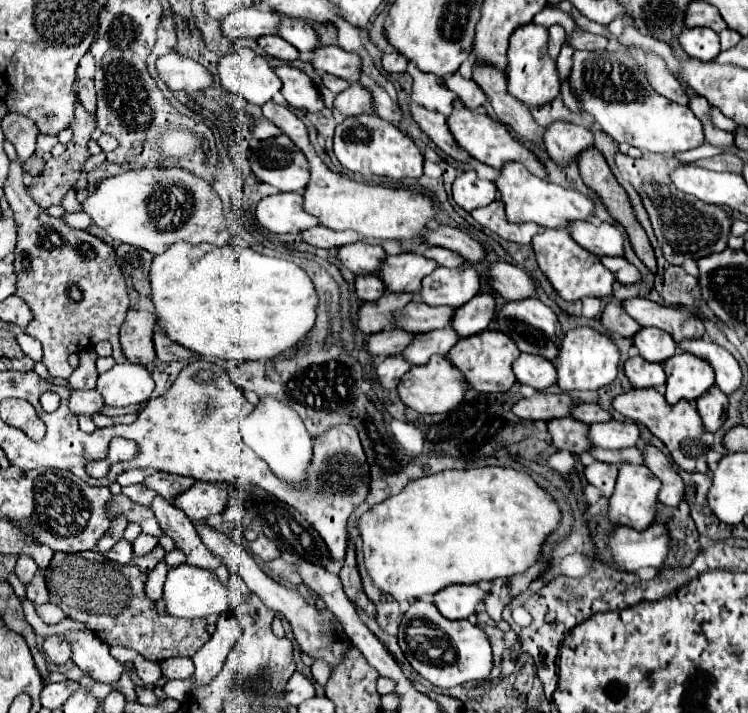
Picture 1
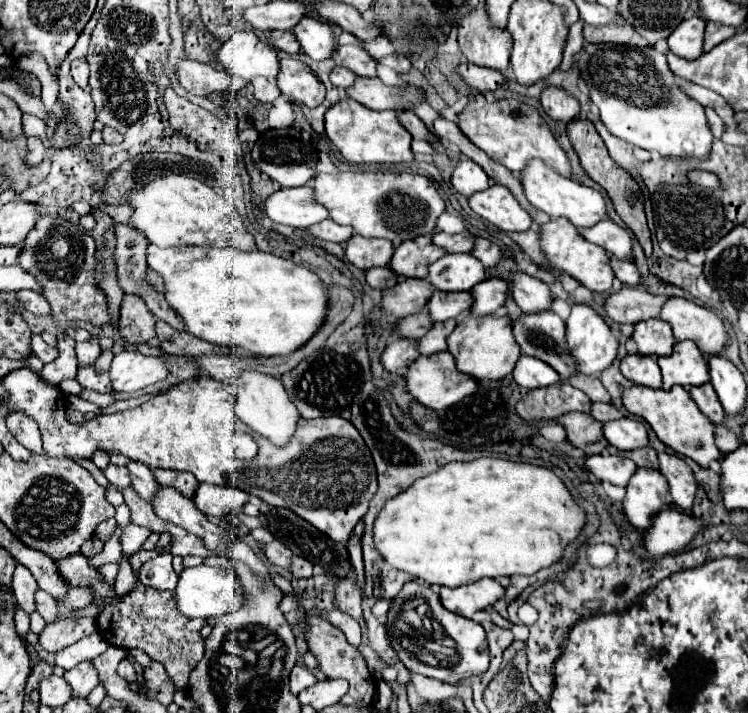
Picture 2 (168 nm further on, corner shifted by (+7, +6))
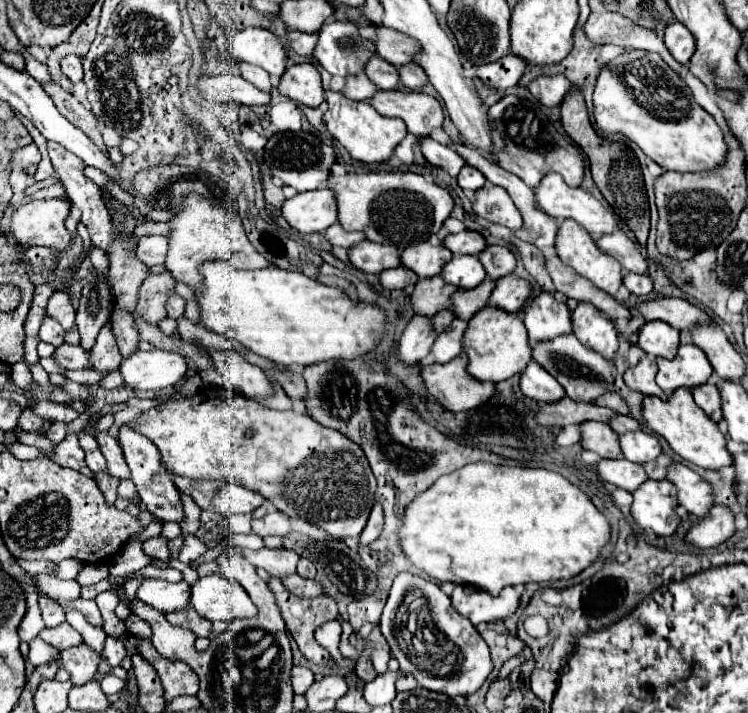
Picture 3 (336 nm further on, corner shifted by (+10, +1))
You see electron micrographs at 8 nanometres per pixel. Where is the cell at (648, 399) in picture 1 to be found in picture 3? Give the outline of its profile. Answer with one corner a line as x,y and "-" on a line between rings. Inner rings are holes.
676,389
666,401
662,401
660,397
644,397
642,417
648,429
662,435
672,451
678,453
682,459
702,469
720,469
724,465
732,465
732,455
726,451
724,435
718,431
718,425
694,403
688,389

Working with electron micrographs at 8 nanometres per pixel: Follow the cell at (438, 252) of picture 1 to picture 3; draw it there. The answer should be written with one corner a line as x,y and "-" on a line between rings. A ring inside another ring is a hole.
462,231
456,235
448,235
442,241
454,255
478,255
486,247
486,239
478,231

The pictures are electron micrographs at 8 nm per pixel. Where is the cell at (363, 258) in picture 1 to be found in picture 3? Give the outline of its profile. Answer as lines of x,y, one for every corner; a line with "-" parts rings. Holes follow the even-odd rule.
368,239
350,247
348,259
356,269
360,269
364,273
380,273
382,269
400,265
400,257
398,257
398,251
394,245
370,243

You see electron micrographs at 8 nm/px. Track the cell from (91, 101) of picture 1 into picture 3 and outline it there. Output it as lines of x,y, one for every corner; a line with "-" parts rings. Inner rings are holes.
68,55
68,57
64,57
60,63
62,63
62,73
64,73
72,83
78,83
78,81
84,79
84,69
82,69
80,57

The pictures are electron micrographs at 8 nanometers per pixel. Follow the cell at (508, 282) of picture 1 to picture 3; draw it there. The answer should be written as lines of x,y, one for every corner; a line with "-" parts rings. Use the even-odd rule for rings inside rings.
540,291
538,295
532,297
532,303
524,307
522,319
528,329
530,343
548,341
554,339
556,335
572,331
570,311
566,303
558,303
554,295
546,291

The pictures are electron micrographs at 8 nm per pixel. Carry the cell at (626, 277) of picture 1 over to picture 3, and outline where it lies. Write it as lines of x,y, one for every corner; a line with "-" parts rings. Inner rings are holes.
626,273
622,283
626,289
634,295
648,295
652,291
652,281
648,275
638,275
638,273

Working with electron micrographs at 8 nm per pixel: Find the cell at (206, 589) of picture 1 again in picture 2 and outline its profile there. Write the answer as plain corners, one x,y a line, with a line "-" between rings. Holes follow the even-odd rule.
195,566
185,568
177,584
177,608
189,618
221,618
227,612
235,612
243,606
243,586
235,568
209,568

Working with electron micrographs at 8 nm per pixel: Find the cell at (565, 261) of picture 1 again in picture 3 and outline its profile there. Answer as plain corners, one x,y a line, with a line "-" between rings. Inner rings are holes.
564,219
564,221
560,223
560,227
558,227
558,237
556,237
556,245
554,245
554,247
556,247
556,255
560,257
560,261
562,261
564,265
570,265
578,275
582,275
582,277
586,277
588,281
592,281
592,283
594,283
598,289
602,289
604,293
614,295
616,289
622,285
622,265
620,265
614,257
602,253
602,251
594,245
594,241
590,239
590,235
588,235
576,221

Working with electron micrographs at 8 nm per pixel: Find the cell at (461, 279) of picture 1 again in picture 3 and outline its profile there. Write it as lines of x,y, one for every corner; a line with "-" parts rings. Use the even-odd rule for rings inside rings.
458,255
442,267
440,277
458,289
474,289
486,279
486,271
476,255

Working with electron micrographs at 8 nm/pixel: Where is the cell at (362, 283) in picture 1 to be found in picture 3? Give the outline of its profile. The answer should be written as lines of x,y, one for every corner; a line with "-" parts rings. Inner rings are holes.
400,267
386,269
380,273
380,283
384,289
408,289
412,285
412,271

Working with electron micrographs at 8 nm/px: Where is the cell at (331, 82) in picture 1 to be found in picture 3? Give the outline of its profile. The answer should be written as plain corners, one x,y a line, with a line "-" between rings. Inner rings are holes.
358,73
358,75
346,77
344,89
340,93
346,95
346,97
350,97
352,101
368,101
376,93
376,87
366,77
366,73

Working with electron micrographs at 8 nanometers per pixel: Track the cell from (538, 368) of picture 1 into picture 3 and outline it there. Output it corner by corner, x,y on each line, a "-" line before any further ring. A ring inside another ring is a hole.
530,361
522,371
520,389
526,397
532,397
540,403
558,401
564,397
562,385
548,371
544,371
536,361

